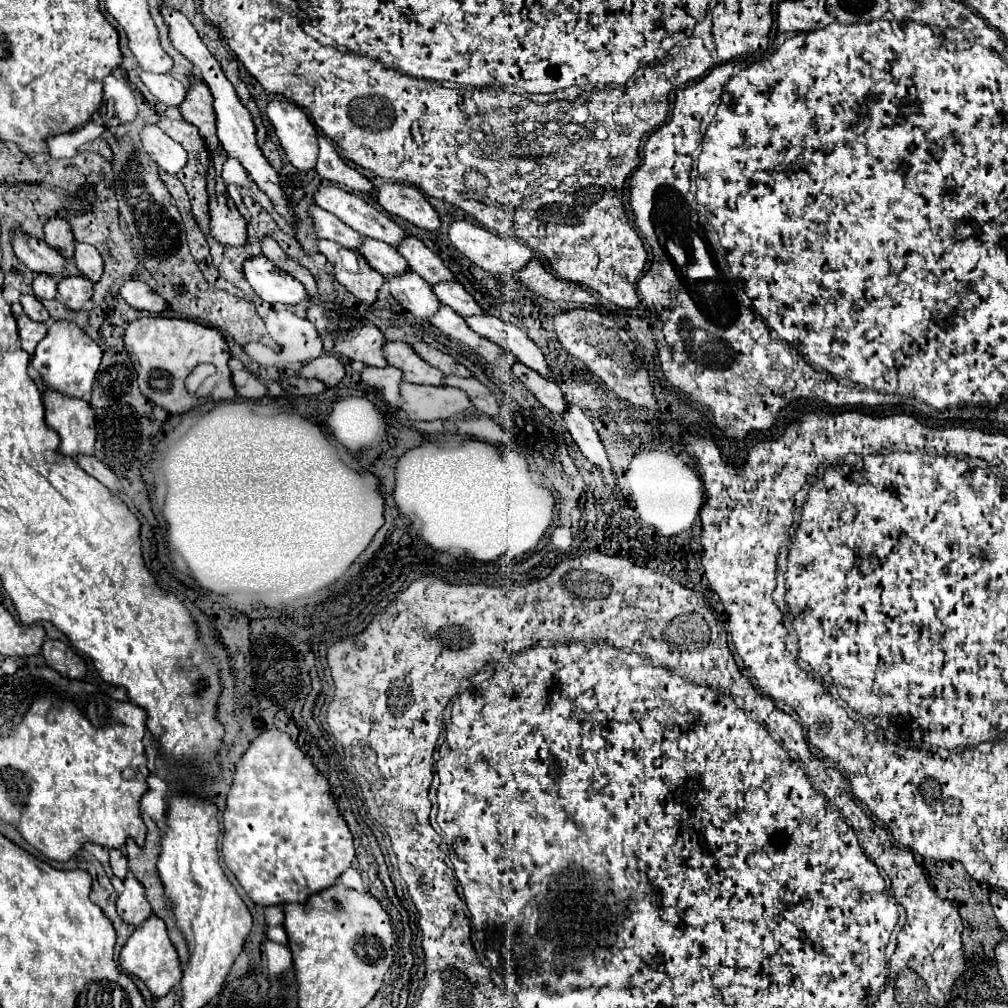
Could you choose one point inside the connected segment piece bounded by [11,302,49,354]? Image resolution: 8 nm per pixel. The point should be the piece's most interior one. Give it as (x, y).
(31, 333)

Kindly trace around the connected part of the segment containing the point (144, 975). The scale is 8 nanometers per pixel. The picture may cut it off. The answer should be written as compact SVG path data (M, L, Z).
M151 916L149 920L145 920L131 934L131 938L127 940L125 948L119 954L119 964L123 966L125 972L131 972L137 978L141 978L155 998L163 998L165 994L169 994L175 988L175 984L179 984L179 980L181 980L179 956L177 956L171 940L167 936L165 922L161 918L157 918L157 916Z

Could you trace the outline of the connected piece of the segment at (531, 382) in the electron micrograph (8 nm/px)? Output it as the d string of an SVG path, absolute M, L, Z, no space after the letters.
M519 360L513 362L511 372L525 384L525 388L527 388L529 392L535 394L535 398L537 398L549 412L553 412L553 414L563 414L563 412L565 412L567 402L565 402L559 386L557 386L553 380L541 376L539 372L529 370L529 368L527 368L525 364L521 364Z

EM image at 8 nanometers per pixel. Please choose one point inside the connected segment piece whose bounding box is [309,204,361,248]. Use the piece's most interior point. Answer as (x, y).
(326, 225)

